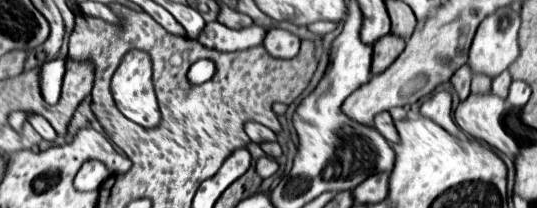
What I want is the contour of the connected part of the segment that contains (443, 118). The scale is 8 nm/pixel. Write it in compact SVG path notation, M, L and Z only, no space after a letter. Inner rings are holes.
M437 91L437 93L429 95L421 105L421 115L433 119L435 123L439 123L443 129L447 129L455 137L467 137L461 129L457 129L457 123L453 121L449 91Z

